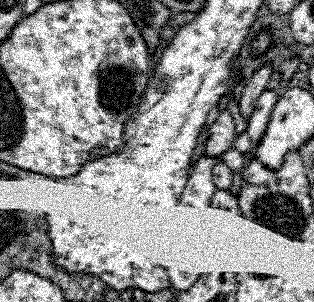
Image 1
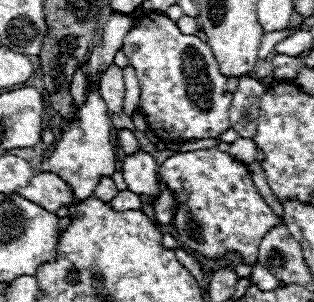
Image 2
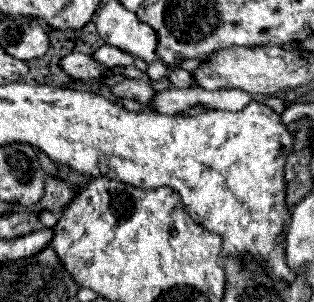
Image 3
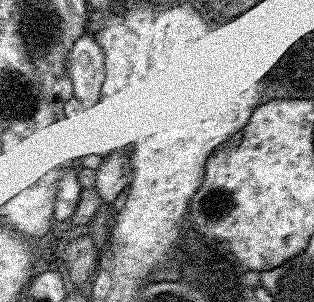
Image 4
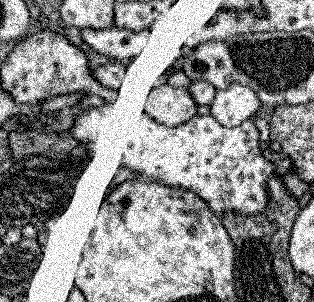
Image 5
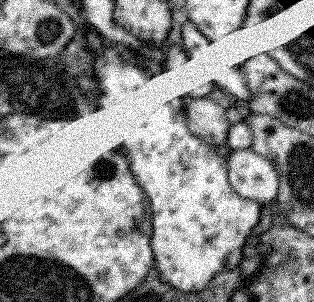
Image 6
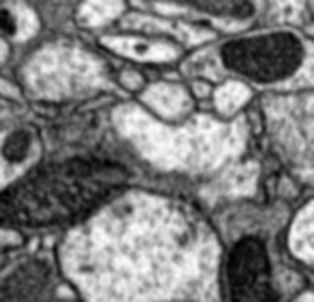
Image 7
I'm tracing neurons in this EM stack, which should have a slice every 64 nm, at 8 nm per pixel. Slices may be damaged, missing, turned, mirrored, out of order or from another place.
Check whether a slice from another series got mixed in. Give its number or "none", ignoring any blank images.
2

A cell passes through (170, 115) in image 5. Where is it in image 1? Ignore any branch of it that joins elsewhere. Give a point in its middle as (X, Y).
(220, 134)

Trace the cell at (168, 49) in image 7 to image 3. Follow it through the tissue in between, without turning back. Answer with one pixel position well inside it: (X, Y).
(109, 57)

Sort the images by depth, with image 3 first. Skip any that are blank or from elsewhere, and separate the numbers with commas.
3, 1, 4, 6, 5, 7

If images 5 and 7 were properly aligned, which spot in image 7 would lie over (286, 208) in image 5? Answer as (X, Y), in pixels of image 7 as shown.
(284, 206)

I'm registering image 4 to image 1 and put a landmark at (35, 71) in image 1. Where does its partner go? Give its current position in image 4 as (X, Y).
(297, 182)

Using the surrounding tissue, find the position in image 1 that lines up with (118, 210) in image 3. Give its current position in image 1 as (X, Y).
(111, 82)

